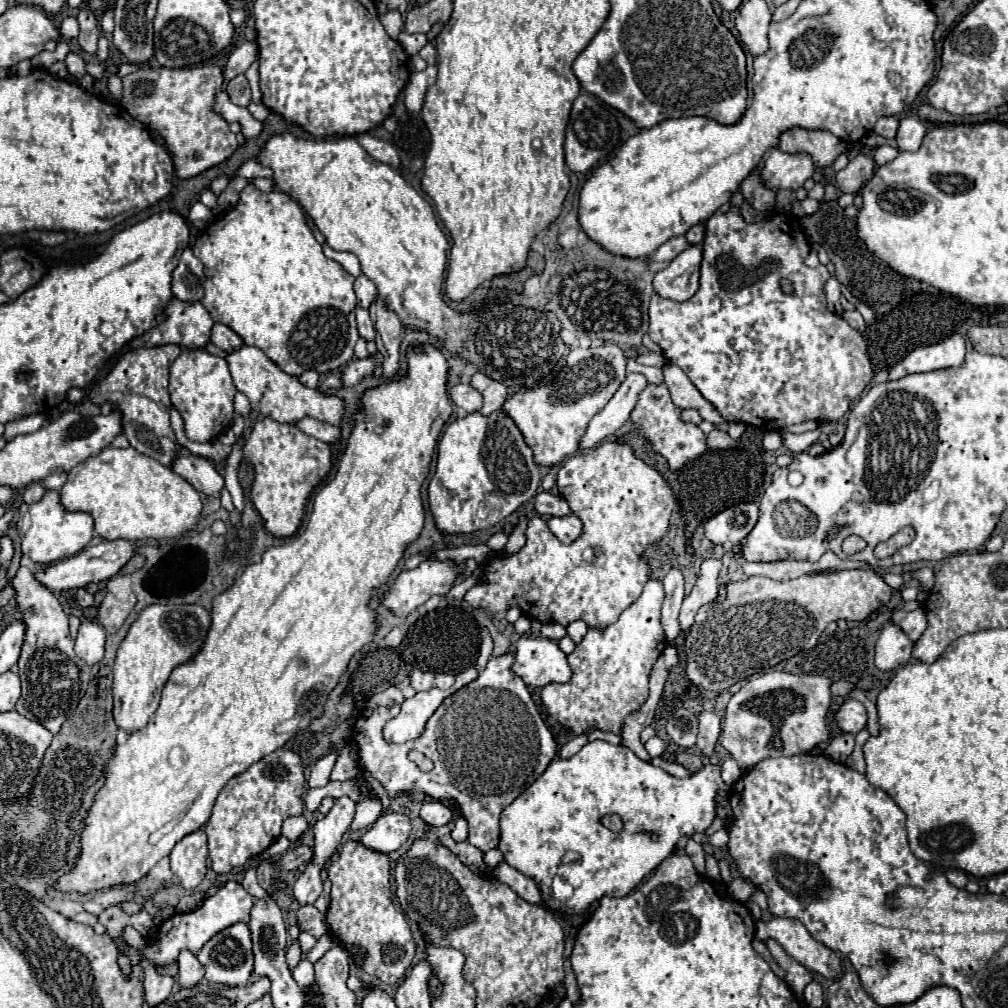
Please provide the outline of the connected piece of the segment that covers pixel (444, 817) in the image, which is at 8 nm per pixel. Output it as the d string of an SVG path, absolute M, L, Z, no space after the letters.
M426 801L422 805L420 817L422 817L422 821L426 821L428 825L434 825L434 827L442 827L442 825L454 821L452 811L446 805L442 805L440 801Z

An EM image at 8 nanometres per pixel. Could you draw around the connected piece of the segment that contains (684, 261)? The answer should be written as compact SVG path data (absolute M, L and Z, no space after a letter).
M692 245L678 253L666 269L654 275L654 289L660 297L672 301L688 301L698 291L702 249Z

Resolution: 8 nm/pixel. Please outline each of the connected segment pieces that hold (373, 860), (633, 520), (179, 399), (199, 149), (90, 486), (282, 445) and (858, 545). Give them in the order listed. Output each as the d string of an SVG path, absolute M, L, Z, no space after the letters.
M348 841L342 851L338 861L334 861L332 865L328 865L328 877L332 881L332 901L326 913L326 923L330 927L330 933L344 941L352 953L358 953L354 947L362 947L366 951L366 957L362 961L362 969L366 975L380 979L386 985L396 985L398 981L404 979L408 967L412 965L414 959L414 941L412 941L412 933L410 933L410 925L406 921L406 917L394 907L392 903L392 891L390 891L390 861L388 855L378 853L374 849L364 847L360 841Z
M612 441L566 459L558 471L556 485L572 513L580 517L584 525L582 537L570 545L560 543L544 520L538 516L531 518L526 529L526 545L514 555L492 555L484 563L482 581L464 595L464 601L474 609L488 609L496 619L504 619L510 607L518 607L528 619L538 619L540 623L552 621L568 627L580 619L590 629L604 629L618 621L622 609L640 597L642 587L650 579L650 565L642 561L642 553L668 531L668 521L676 505L674 493L654 467L634 457L628 445Z
M184 349L170 367L170 397L172 405L184 419L184 429L190 441L216 439L232 421L236 387L230 377L228 363L210 355L206 349Z
M218 65L196 69L150 67L122 79L122 107L140 123L160 133L172 155L174 171L180 179L190 179L202 171L226 161L238 149L236 135L222 115L214 111L214 97L222 89L224 71Z
M106 447L100 455L86 459L84 463L76 465L68 473L68 481L62 487L62 505L68 511L86 511L94 517L96 533L108 541L128 539L128 541L142 541L142 539L172 539L180 537L182 533L192 531L202 515L202 499L200 493L180 475L176 475L170 467L154 461L136 451L124 451L116 447Z
M264 417L254 425L254 431L242 447L242 455L254 467L252 503L258 509L264 527L274 537L294 535L302 521L310 493L328 475L332 467L330 447L302 433L294 425L284 425L270 417Z
M856 535L848 536L842 543L842 549L846 554L855 554L865 547L866 542Z

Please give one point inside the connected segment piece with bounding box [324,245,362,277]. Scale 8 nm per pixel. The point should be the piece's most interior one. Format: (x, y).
(347, 260)

